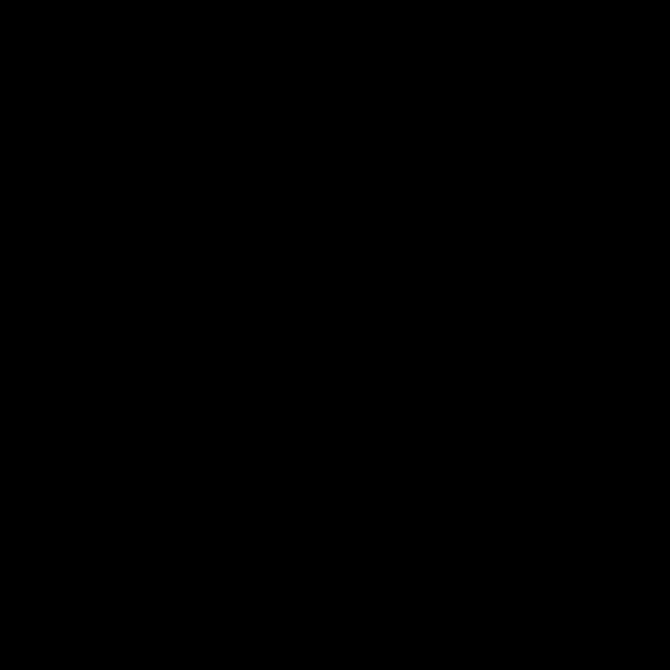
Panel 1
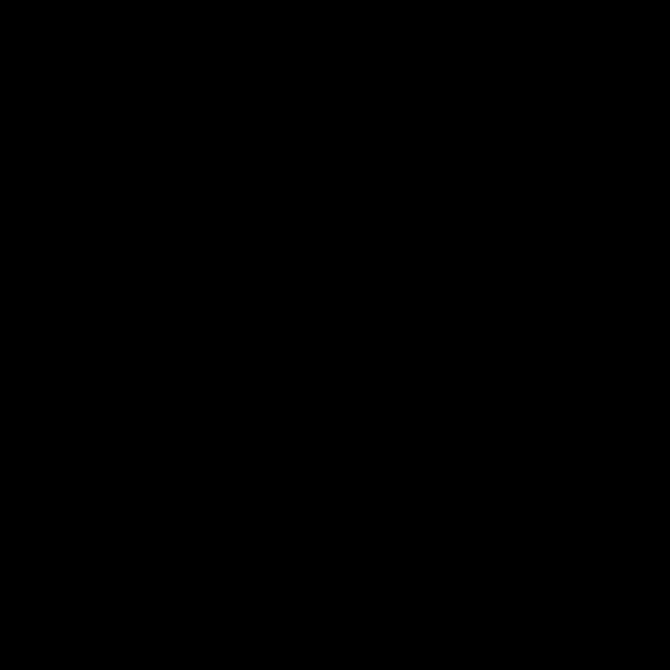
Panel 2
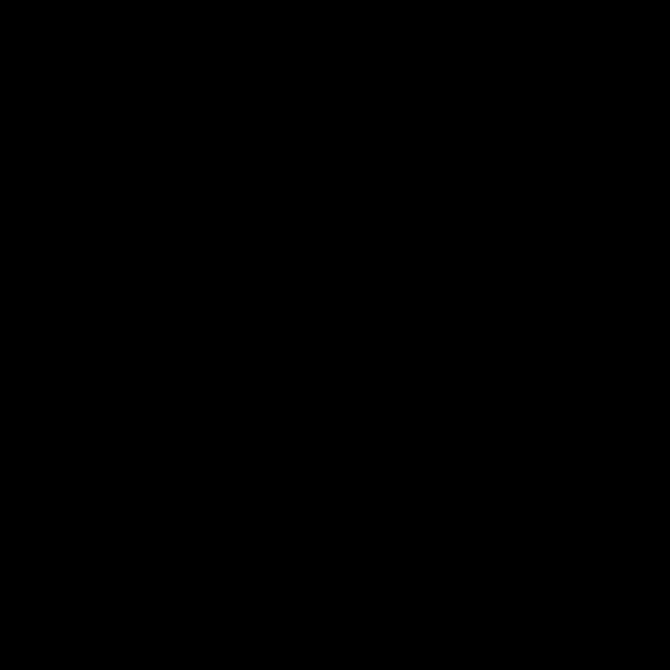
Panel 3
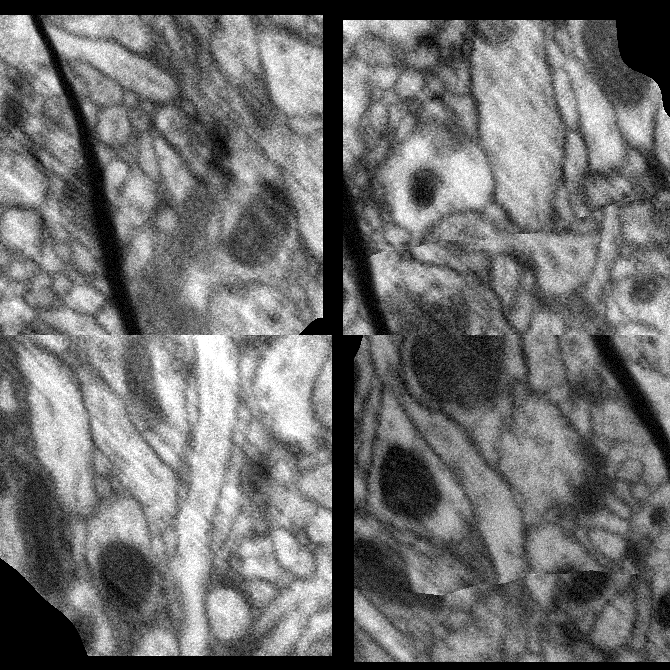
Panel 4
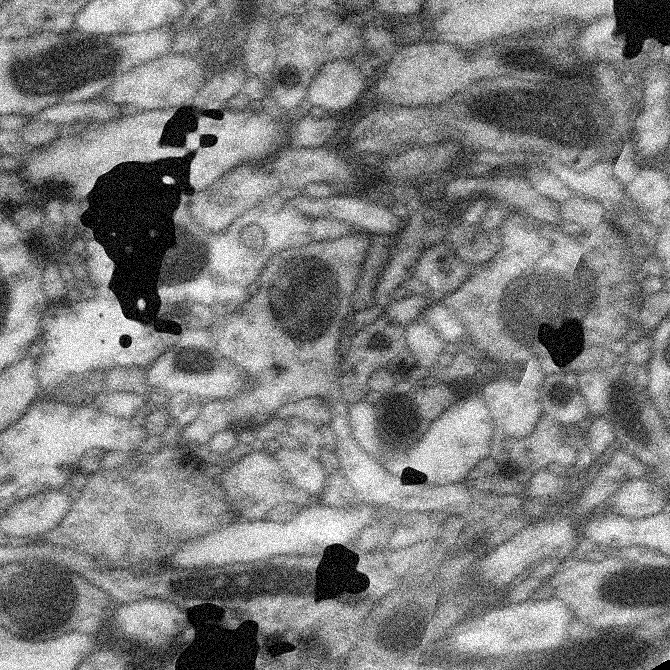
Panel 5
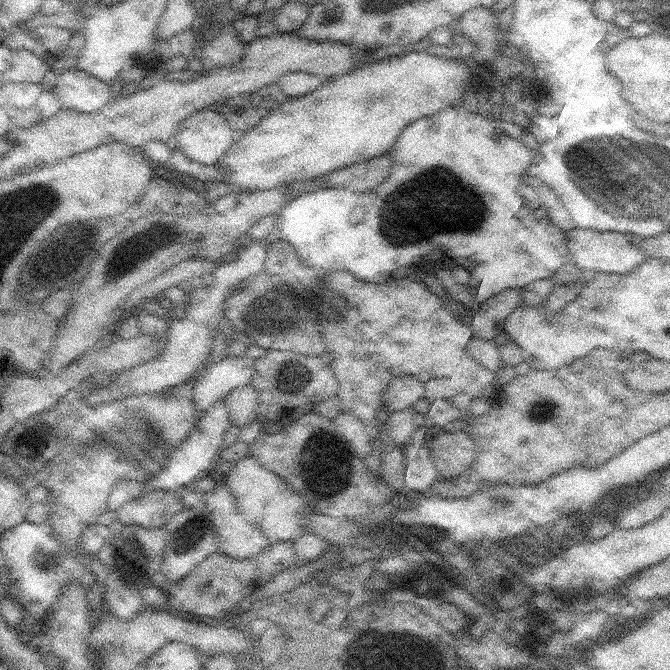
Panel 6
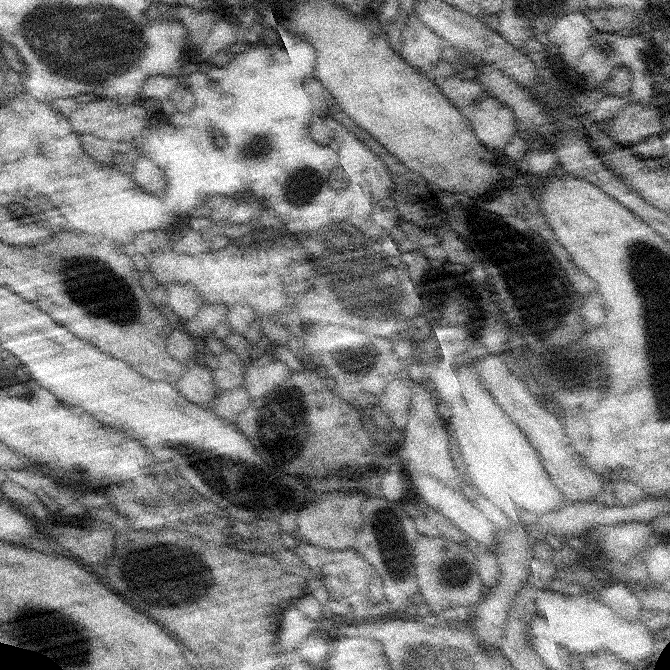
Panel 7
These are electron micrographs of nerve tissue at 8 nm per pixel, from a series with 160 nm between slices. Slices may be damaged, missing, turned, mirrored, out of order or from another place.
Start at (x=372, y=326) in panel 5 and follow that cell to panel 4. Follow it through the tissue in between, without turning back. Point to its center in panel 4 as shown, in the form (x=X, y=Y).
(x=22, y=40)

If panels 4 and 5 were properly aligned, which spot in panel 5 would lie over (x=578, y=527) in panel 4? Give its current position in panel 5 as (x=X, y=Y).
(x=204, y=482)

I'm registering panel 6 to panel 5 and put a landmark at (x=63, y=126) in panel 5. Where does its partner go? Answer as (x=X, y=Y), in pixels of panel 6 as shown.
(x=450, y=37)

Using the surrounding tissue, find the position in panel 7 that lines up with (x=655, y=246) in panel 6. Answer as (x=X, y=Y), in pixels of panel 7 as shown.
(x=46, y=100)

